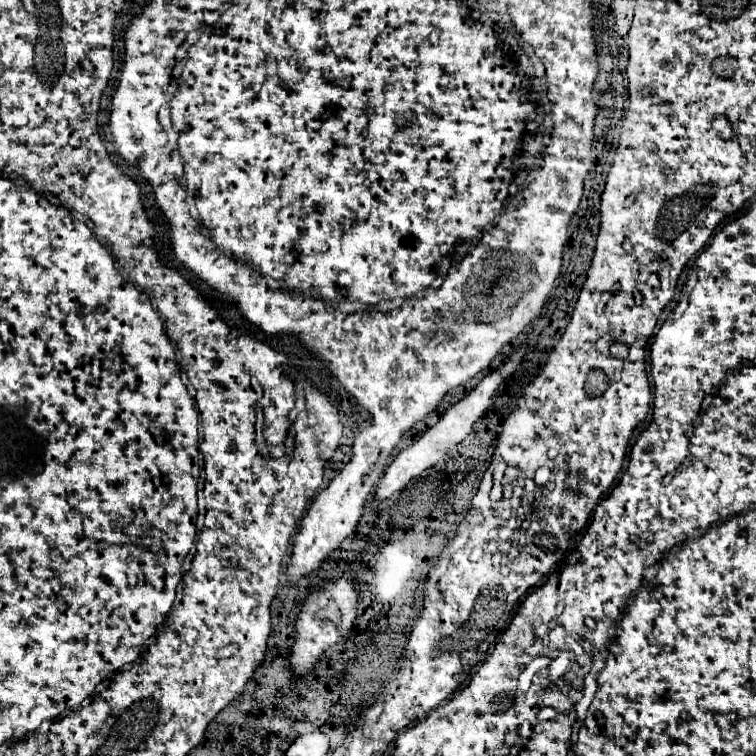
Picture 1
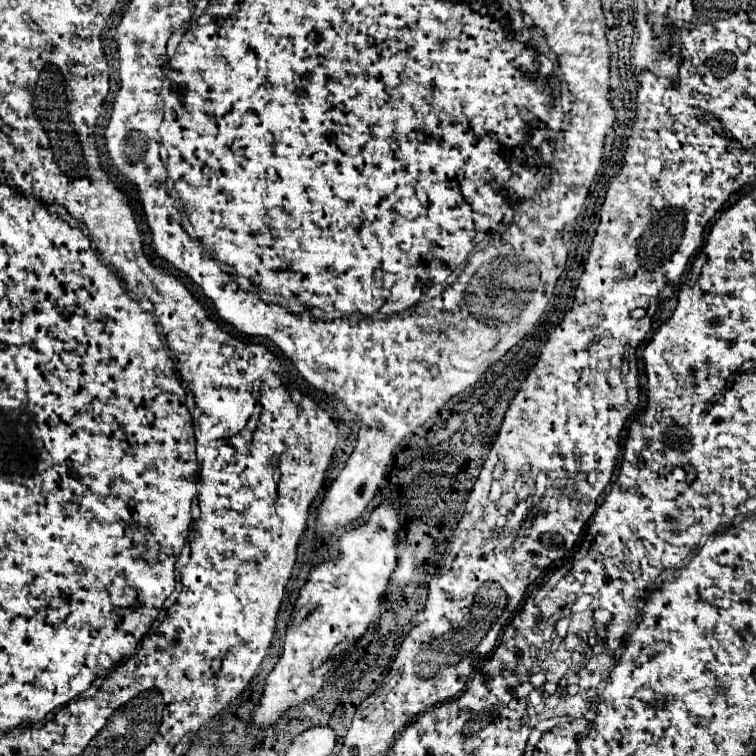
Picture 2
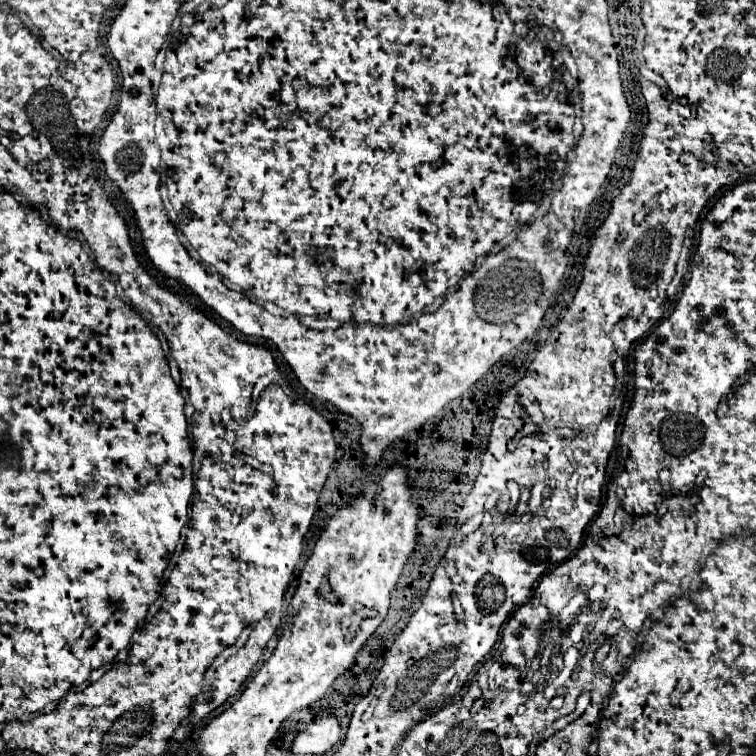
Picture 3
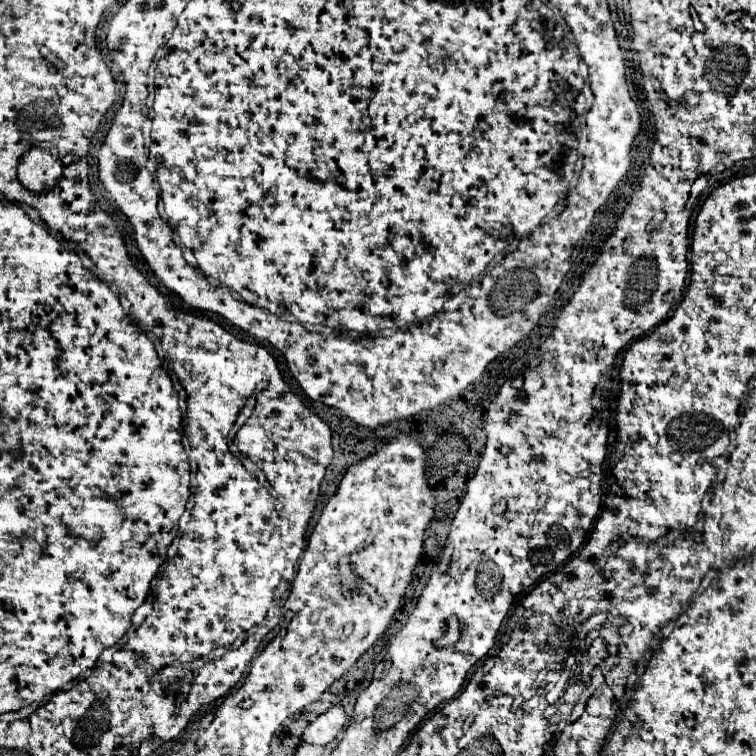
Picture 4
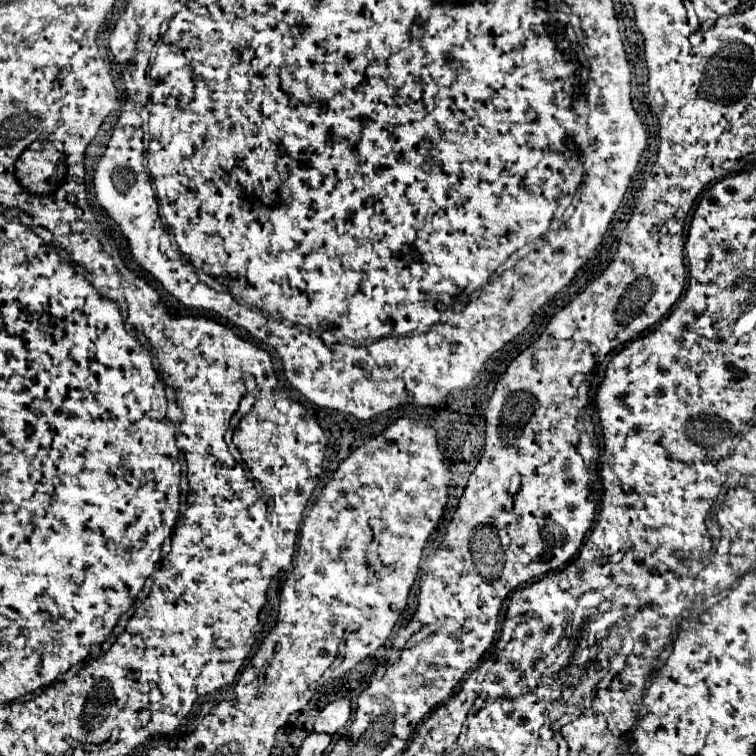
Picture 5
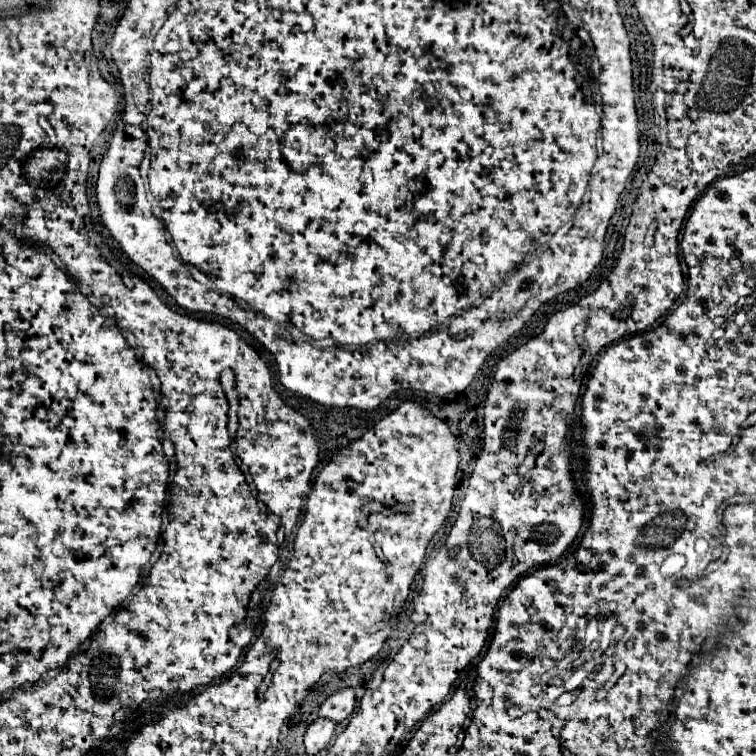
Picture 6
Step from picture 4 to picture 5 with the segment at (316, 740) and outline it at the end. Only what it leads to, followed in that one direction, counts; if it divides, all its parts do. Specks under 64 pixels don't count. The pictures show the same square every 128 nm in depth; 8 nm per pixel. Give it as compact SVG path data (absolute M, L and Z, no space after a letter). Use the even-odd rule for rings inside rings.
M338 698L338 700L334 700L322 708L322 712L318 714L318 718L314 722L314 730L326 732L326 734L336 734L350 720L350 712L352 712L350 700Z

